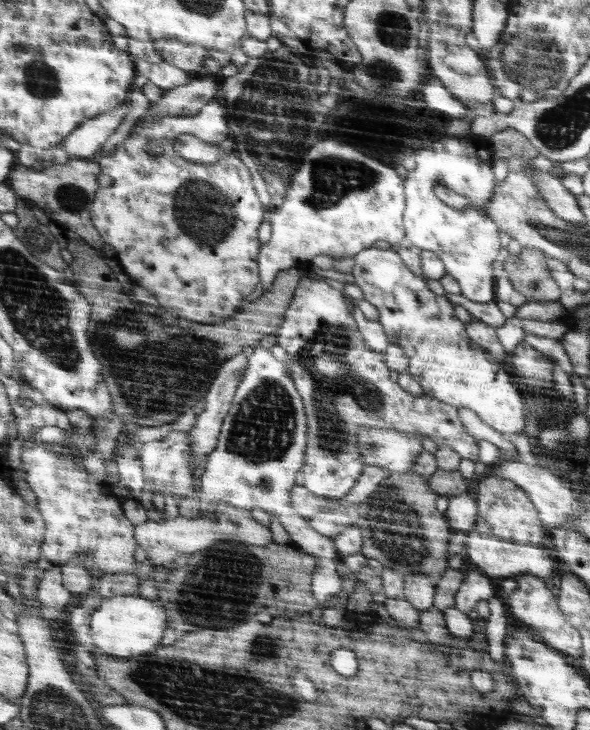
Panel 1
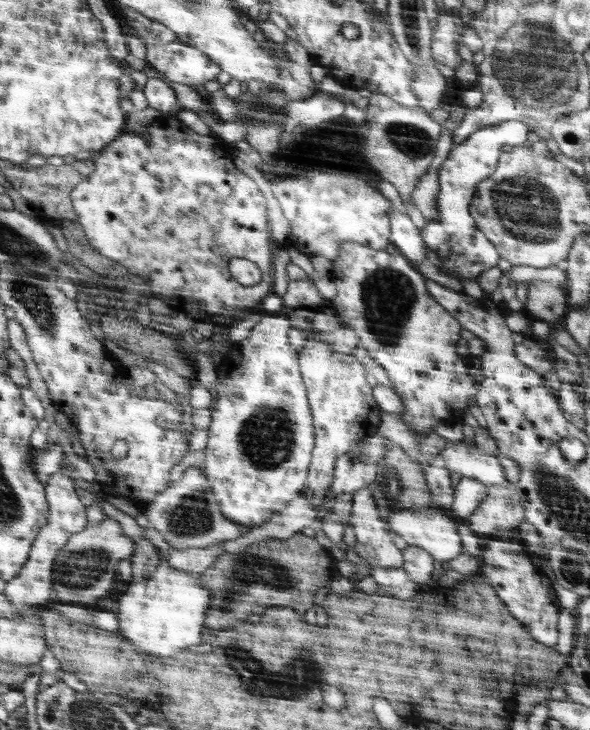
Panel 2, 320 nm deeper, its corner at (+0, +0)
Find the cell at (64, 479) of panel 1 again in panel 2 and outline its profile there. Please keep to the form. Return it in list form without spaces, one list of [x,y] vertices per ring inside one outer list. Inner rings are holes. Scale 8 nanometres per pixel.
[[[61,467],[59,471],[52,474],[46,484],[46,496],[49,499],[50,516],[48,523],[41,528],[40,534],[37,535],[36,542],[33,543],[32,552],[30,552],[29,560],[26,562],[24,568],[16,578],[6,581],[3,591],[3,595],[7,596],[9,601],[15,606],[16,610],[23,612],[24,609],[32,607],[44,607],[44,604],[50,604],[50,600],[53,596],[53,582],[52,582],[52,567],[55,563],[55,556],[58,551],[68,542],[68,539],[78,532],[82,532],[85,529],[87,522],[86,511],[88,508],[80,501],[76,491],[74,491],[75,485],[73,480],[68,475],[66,468]]]

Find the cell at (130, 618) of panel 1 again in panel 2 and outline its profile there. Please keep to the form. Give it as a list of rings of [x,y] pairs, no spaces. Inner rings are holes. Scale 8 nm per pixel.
[[[160,560],[148,580],[130,583],[127,589],[117,595],[120,598],[118,610],[116,610],[120,633],[116,634],[126,639],[137,651],[163,657],[173,657],[178,651],[185,650],[192,644],[200,644],[198,634],[204,630],[204,618],[206,618],[206,612],[209,612],[208,606],[213,602],[213,597],[209,589],[202,586],[199,577],[191,577],[187,572],[176,570],[166,561]]]

